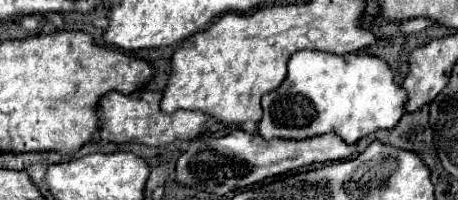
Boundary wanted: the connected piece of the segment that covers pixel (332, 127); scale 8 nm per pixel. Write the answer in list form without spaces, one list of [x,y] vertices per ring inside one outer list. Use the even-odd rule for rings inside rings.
[[[297,51],[289,59],[289,75],[283,85],[263,97],[263,119],[259,121],[259,135],[265,139],[309,139],[323,133],[337,133],[341,139],[355,143],[379,129],[393,129],[405,115],[407,91],[395,83],[395,73],[387,61],[367,53],[331,55],[323,51]]]

